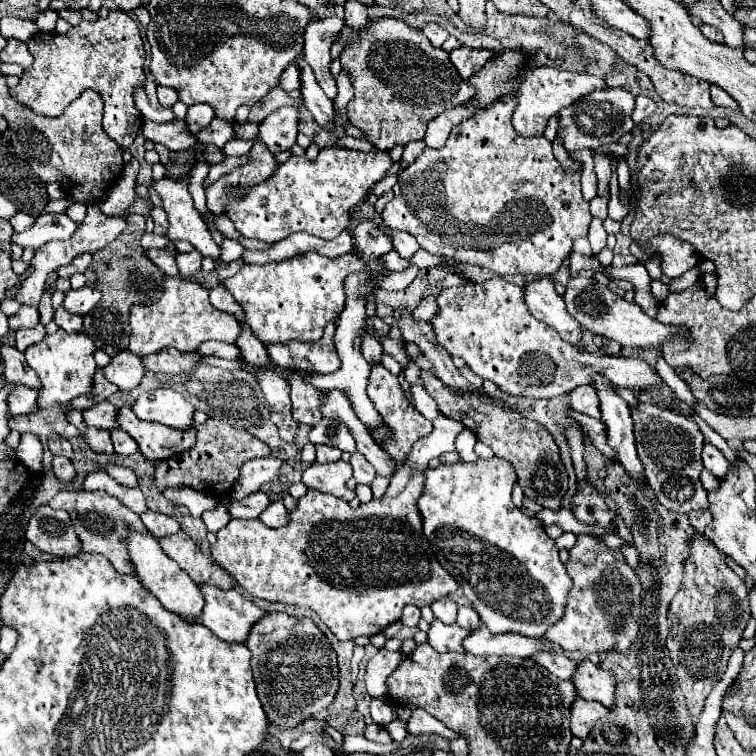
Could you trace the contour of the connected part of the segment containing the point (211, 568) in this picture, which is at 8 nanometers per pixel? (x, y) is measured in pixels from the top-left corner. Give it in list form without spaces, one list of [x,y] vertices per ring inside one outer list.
[[[183,531],[161,537],[159,539],[161,549],[185,571],[191,575],[195,583],[207,583],[215,585],[219,589],[233,589],[233,577],[219,567],[209,555],[205,555],[199,545]]]

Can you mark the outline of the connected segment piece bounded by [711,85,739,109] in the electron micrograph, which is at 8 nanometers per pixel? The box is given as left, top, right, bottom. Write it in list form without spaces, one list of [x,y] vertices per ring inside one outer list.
[[[711,85],[711,99],[717,107],[729,107],[729,109],[737,109],[739,105],[735,103],[733,97],[729,97],[729,93],[725,93],[723,89],[719,89],[717,85]]]

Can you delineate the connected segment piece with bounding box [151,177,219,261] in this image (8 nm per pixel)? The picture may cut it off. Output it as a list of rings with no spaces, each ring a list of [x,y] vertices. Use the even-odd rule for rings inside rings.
[[[163,177],[159,181],[153,181],[151,185],[163,199],[163,209],[169,217],[171,227],[169,227],[167,237],[171,241],[185,239],[203,257],[211,257],[213,261],[219,261],[219,247],[213,243],[211,233],[205,227],[205,221],[193,207],[193,199],[187,189],[187,179],[173,181],[169,177]]]

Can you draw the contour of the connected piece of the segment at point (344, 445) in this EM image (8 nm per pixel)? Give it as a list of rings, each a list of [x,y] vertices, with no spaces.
[[[325,417],[309,431],[309,441],[313,445],[337,443],[341,447],[341,451],[355,453],[355,439],[351,437],[349,429],[345,429],[343,425],[335,425],[331,419],[325,419]]]

